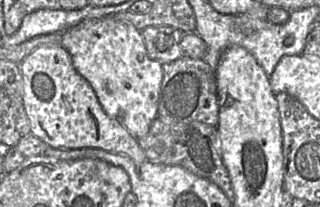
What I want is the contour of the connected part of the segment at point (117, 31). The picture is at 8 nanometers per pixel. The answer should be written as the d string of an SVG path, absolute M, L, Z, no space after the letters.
M111 17L87 19L62 32L61 46L70 54L76 71L92 86L105 113L124 126L136 139L146 136L158 117L163 68L160 62L149 57L141 31Z

